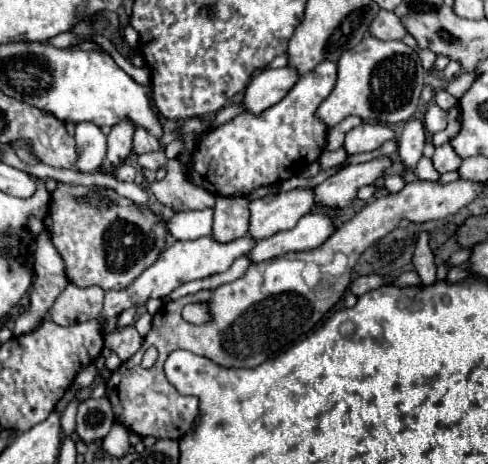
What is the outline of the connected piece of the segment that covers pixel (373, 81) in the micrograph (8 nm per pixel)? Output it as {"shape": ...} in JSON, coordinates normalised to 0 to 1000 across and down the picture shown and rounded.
{"shape":[[[748,80],[727,106],[715,106],[695,127],[691,183],[678,205],[654,226],[650,256],[670,274],[699,265],[715,248],[740,252],[748,265],[822,265],[842,256],[855,235],[867,192],[867,144],[855,110],[822,88],[777,88]]]}

